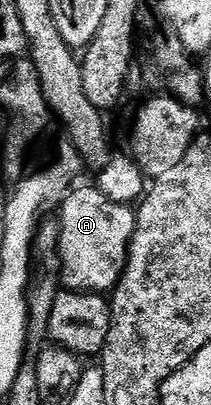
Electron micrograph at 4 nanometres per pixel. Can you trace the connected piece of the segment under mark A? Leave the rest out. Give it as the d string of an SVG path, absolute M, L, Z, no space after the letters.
M73 187L59 205L60 222L60 283L69 292L95 292L108 294L115 289L122 278L124 267L128 261L128 247L136 229L136 208L130 204L110 202L99 187Z

